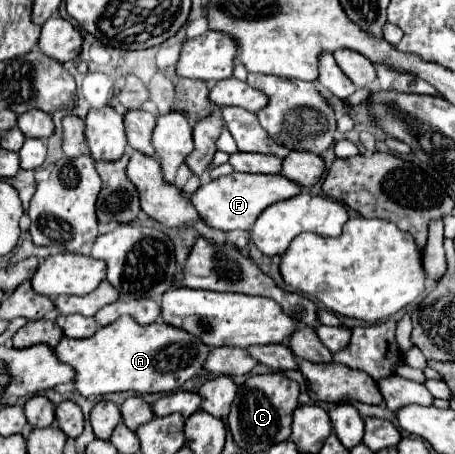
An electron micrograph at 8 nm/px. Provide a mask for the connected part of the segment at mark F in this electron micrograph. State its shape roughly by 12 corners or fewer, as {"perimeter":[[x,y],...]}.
{"perimeter":[[281,174],[221,176],[191,202],[217,230],[247,230],[303,192]]}

